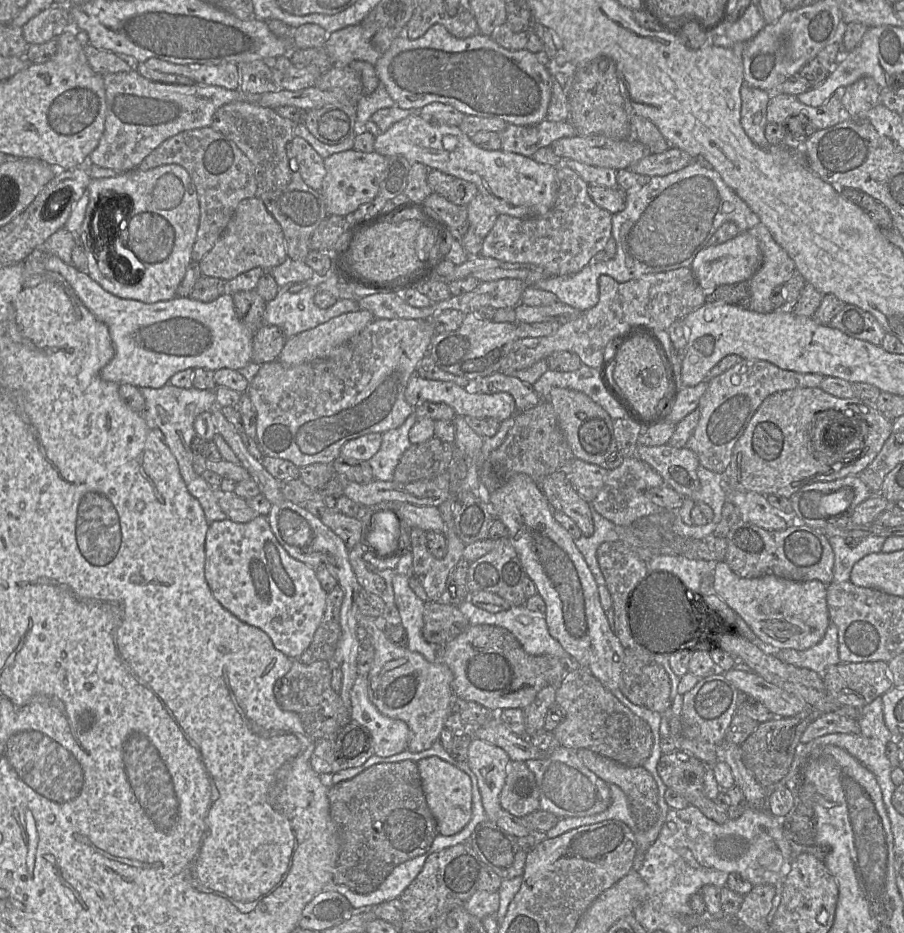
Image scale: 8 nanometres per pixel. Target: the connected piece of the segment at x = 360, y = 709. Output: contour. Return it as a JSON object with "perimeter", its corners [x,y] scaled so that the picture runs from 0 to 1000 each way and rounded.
{"perimeter":[[[396,723],[388,740],[388,771],[404,778],[412,788],[414,807],[429,811],[450,804],[451,777],[423,765],[407,746],[407,728]]]}

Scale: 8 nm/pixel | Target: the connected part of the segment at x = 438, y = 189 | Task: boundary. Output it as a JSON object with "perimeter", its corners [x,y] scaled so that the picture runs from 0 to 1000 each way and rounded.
{"perimeter":[[[475,181],[472,194],[478,206],[483,207],[504,220],[517,221],[529,208],[528,199],[519,194]]]}

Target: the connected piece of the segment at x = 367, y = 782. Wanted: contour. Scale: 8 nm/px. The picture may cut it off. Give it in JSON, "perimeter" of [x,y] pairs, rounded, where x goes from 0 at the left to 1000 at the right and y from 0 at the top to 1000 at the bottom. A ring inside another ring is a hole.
{"perimeter":[[[456,815],[413,820],[389,835],[377,837],[364,844],[363,855],[365,874],[373,886],[376,904],[374,920],[369,931],[368,946],[372,949],[381,949],[396,958],[408,958],[417,954],[440,927],[470,915],[476,910],[481,897],[485,895],[483,881],[473,865],[461,817]]]}

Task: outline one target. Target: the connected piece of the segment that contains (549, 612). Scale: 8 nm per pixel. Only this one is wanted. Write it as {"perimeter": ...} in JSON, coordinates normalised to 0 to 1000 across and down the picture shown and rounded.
{"perimeter":[[[574,507],[567,509],[560,519],[550,525],[543,527],[541,529],[541,543],[548,555],[553,556],[558,563],[563,568],[563,577],[572,592],[572,595],[581,610],[583,616],[591,624],[595,637],[603,645],[604,656],[603,656],[603,665],[605,668],[605,673],[608,681],[618,688],[618,690],[623,693],[623,696],[646,717],[650,718],[659,728],[662,728],[665,733],[674,741],[678,741],[680,738],[686,738],[686,727],[689,719],[689,710],[690,710],[690,697],[689,693],[676,675],[670,658],[665,650],[663,636],[662,636],[662,626],[659,625],[645,595],[639,589],[636,584],[636,579],[631,573],[631,571],[622,565],[612,554],[612,546],[610,544],[607,538],[602,532],[597,521],[584,509]]]}

